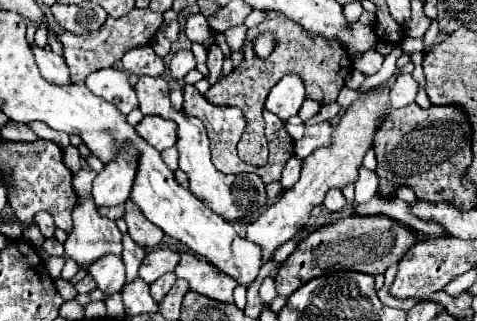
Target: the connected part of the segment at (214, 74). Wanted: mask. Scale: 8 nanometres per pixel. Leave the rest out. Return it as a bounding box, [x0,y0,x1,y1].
[206,45,224,85]

